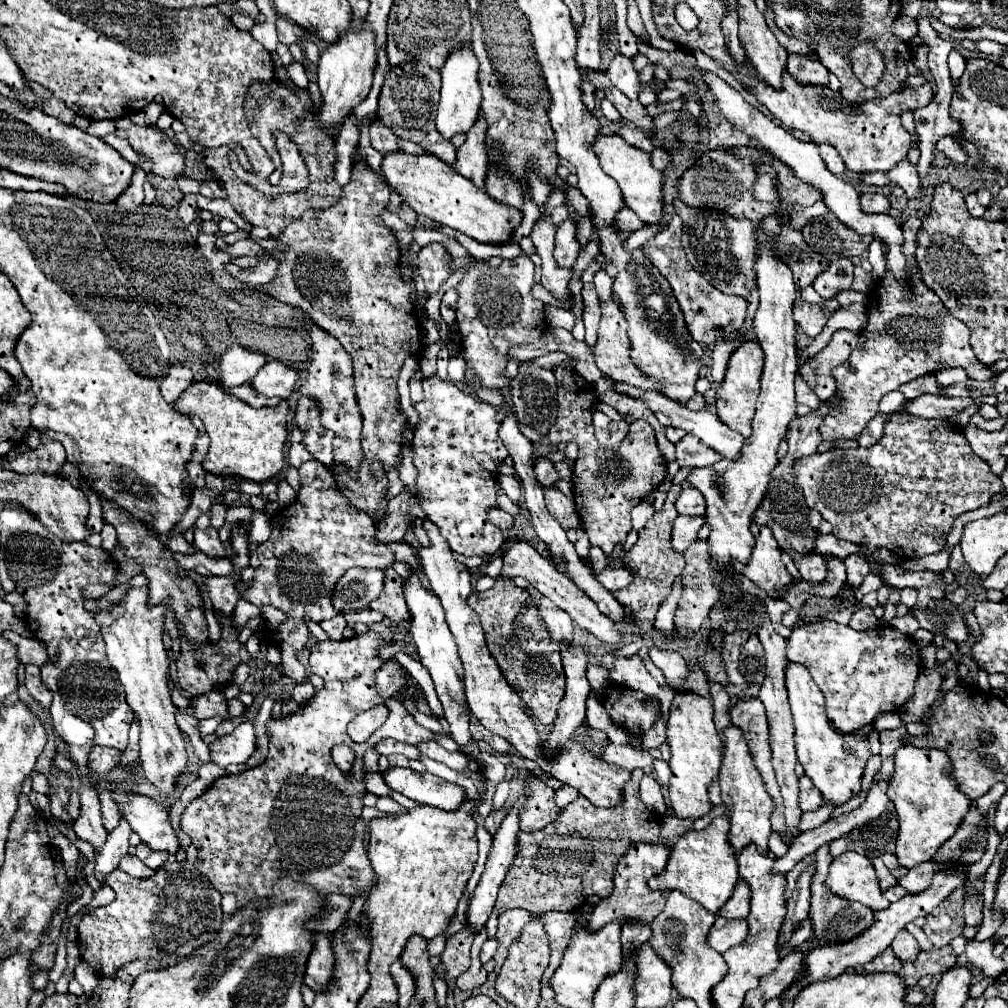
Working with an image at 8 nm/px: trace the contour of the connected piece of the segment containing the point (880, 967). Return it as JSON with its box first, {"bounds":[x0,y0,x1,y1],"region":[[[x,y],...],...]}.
{"bounds":[857,949,901,975],"region":[[[885,949],[879,957],[875,957],[873,961],[869,961],[867,965],[861,965],[857,969],[859,975],[869,975],[869,973],[879,973],[879,971],[893,971],[893,973],[899,973],[901,969],[901,961],[897,959],[897,955],[893,953],[893,949]]]}

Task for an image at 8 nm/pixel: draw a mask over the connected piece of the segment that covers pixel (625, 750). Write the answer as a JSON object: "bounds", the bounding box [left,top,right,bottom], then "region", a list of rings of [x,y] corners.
{"bounds":[601,743,654,771],"region":[[[613,743],[605,747],[605,753],[601,757],[607,763],[625,767],[629,771],[633,771],[633,769],[645,769],[647,765],[651,766],[654,761],[654,757],[649,755],[647,751],[637,751],[631,745],[613,745]]]}

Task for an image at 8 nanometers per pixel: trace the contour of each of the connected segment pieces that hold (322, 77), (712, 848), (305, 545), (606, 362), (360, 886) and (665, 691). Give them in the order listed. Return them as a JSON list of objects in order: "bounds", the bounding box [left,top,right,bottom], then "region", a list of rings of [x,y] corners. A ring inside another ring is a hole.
[{"bounds":[317,21,377,125],"region":[[[369,21],[363,23],[361,29],[349,27],[339,41],[329,45],[321,57],[317,67],[317,85],[323,93],[323,109],[319,111],[323,125],[341,125],[347,113],[359,105],[373,83],[373,71],[377,65],[377,47],[375,47],[375,31],[371,29]]]},{"bounds":[649,815,739,913],"region":[[[719,815],[711,821],[711,825],[703,831],[685,831],[679,841],[673,845],[669,861],[665,869],[651,877],[649,887],[655,891],[671,891],[679,889],[693,901],[701,903],[709,913],[717,913],[723,903],[731,897],[739,873],[737,873],[737,859],[735,853],[731,851],[731,845],[727,841],[729,835],[729,815]]]},{"bounds":[239,459,395,683],"region":[[[311,459],[303,463],[299,471],[303,487],[295,503],[289,505],[289,517],[285,517],[285,523],[273,525],[267,543],[257,545],[261,567],[255,569],[257,575],[251,585],[239,583],[239,593],[247,601],[273,605],[289,615],[287,621],[273,631],[273,643],[281,649],[283,675],[297,683],[305,679],[305,667],[297,661],[297,651],[301,651],[309,639],[303,617],[311,613],[311,619],[321,623],[337,615],[337,609],[331,607],[331,589],[349,567],[387,569],[395,563],[393,551],[373,541],[375,529],[371,517],[347,505],[347,497],[337,489],[327,467]]]},{"bounds":[595,269,659,393],"region":[[[605,269],[597,271],[595,273],[595,289],[599,293],[599,299],[603,301],[603,305],[601,305],[603,317],[599,323],[599,339],[595,345],[595,363],[601,369],[601,373],[609,375],[613,381],[633,385],[633,387],[639,387],[643,391],[657,391],[659,393],[659,385],[655,385],[655,381],[647,381],[647,377],[643,377],[643,373],[639,373],[639,369],[631,361],[631,353],[629,353],[631,345],[627,345],[627,321],[625,321],[621,309],[611,299],[611,287],[613,287],[613,277],[609,277]]]},{"bounds":[181,623,433,905],"region":[[[369,623],[367,633],[355,633],[351,639],[343,639],[337,643],[319,641],[317,645],[313,645],[311,655],[309,655],[309,669],[311,673],[317,673],[325,685],[319,691],[315,691],[315,695],[309,701],[301,703],[295,713],[281,719],[271,719],[267,723],[269,755],[265,763],[253,769],[247,769],[243,773],[237,773],[237,777],[225,775],[213,781],[211,787],[203,795],[195,797],[185,807],[181,815],[181,829],[191,837],[191,845],[187,853],[189,865],[193,865],[201,875],[205,875],[219,893],[233,893],[237,901],[245,905],[253,899],[269,897],[267,887],[277,883],[283,877],[291,877],[293,881],[307,883],[315,887],[321,895],[343,893],[355,899],[359,891],[369,893],[369,889],[375,883],[375,873],[365,853],[367,827],[361,817],[363,795],[367,793],[363,785],[363,779],[365,779],[363,753],[365,749],[375,747],[385,737],[393,737],[397,741],[405,741],[411,745],[425,743],[433,737],[429,729],[413,721],[413,717],[407,713],[407,709],[399,701],[383,699],[375,691],[373,675],[383,665],[383,659],[377,657],[377,651],[383,645],[389,645],[393,641],[393,635],[395,635],[393,627],[387,627],[383,623]],[[379,703],[387,705],[389,719],[365,743],[351,741],[351,737],[347,735],[347,723],[355,715]],[[339,743],[353,747],[357,753],[351,777],[345,777],[331,759],[331,747]],[[301,775],[309,777],[311,781],[293,781]]]},{"bounds":[611,657,675,719],"region":[[[623,657],[613,661],[611,669],[611,681],[617,685],[627,685],[629,689],[637,689],[649,697],[655,697],[661,703],[661,711],[665,713],[665,719],[669,715],[671,701],[673,701],[675,692],[671,687],[659,685],[649,671],[643,665],[641,657]]]}]

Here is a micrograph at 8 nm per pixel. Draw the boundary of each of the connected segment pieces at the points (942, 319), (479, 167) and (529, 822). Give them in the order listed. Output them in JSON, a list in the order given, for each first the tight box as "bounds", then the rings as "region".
[{"bounds":[819,217,997,441],"region":[[[909,217],[903,223],[903,253],[911,261],[911,269],[915,269],[915,277],[911,277],[913,287],[903,287],[895,275],[887,269],[881,285],[873,287],[871,295],[867,295],[867,327],[859,333],[859,345],[853,349],[849,359],[843,365],[837,365],[831,375],[837,383],[833,401],[828,400],[830,406],[819,433],[823,441],[835,439],[855,439],[865,425],[877,415],[879,401],[885,393],[899,389],[899,385],[913,381],[921,375],[935,373],[941,365],[943,367],[963,367],[969,379],[985,381],[995,377],[997,373],[991,371],[989,365],[983,365],[971,345],[969,345],[969,329],[963,321],[951,317],[947,313],[943,301],[921,279],[917,261],[915,261],[915,237],[921,229],[921,217]]]},{"bounds":[453,109,487,189],"region":[[[479,109],[479,117],[475,125],[465,133],[465,143],[457,149],[457,163],[453,169],[475,183],[479,189],[485,187],[485,173],[487,173],[487,149],[483,145],[483,137],[487,133],[487,123],[483,121],[483,113]]]},{"bounds":[519,775,559,831],"region":[[[529,775],[525,783],[527,805],[523,805],[519,827],[521,831],[537,831],[557,819],[559,807],[553,801],[553,789],[545,781]]]}]

